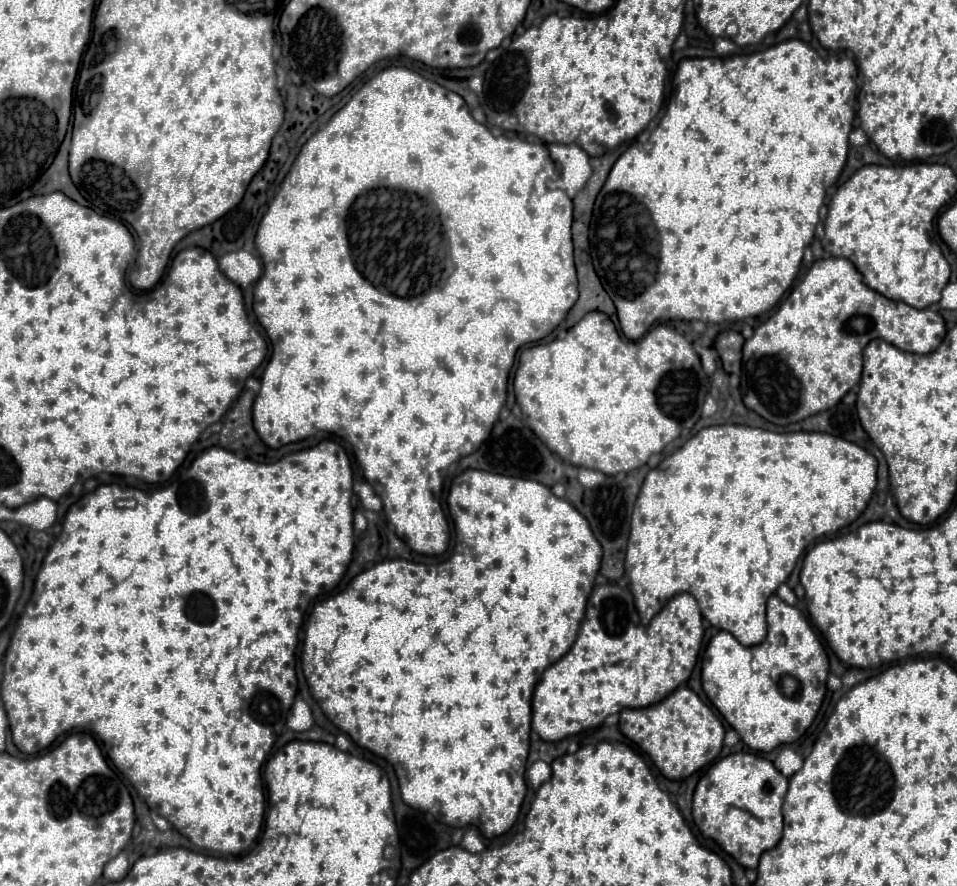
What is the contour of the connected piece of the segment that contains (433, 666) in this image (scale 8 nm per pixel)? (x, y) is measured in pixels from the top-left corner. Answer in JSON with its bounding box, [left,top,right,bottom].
[302,469,602,839]

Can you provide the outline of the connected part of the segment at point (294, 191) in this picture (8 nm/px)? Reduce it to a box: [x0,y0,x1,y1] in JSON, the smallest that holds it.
[254,67,578,555]

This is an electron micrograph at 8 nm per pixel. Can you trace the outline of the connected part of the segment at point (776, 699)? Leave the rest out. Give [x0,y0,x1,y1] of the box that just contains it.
[702,595,830,753]

